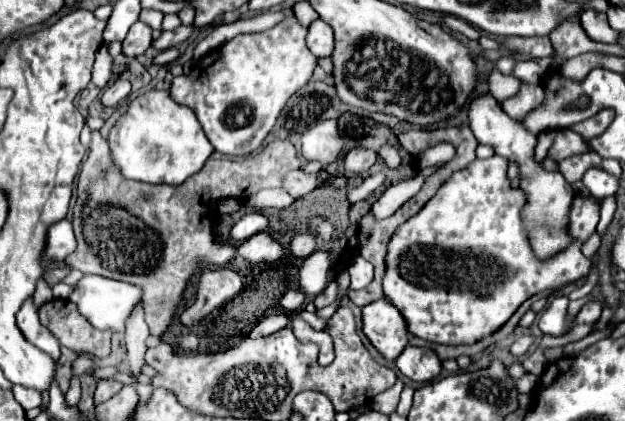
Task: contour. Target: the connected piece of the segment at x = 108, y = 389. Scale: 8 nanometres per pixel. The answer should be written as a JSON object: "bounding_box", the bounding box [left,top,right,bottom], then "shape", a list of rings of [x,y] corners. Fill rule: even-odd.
{"bounding_box":[94,380,122,404],"shape":[[[100,380],[96,394],[94,394],[94,402],[102,404],[102,402],[110,400],[120,388],[122,388],[122,382],[118,382],[118,380]]]}

